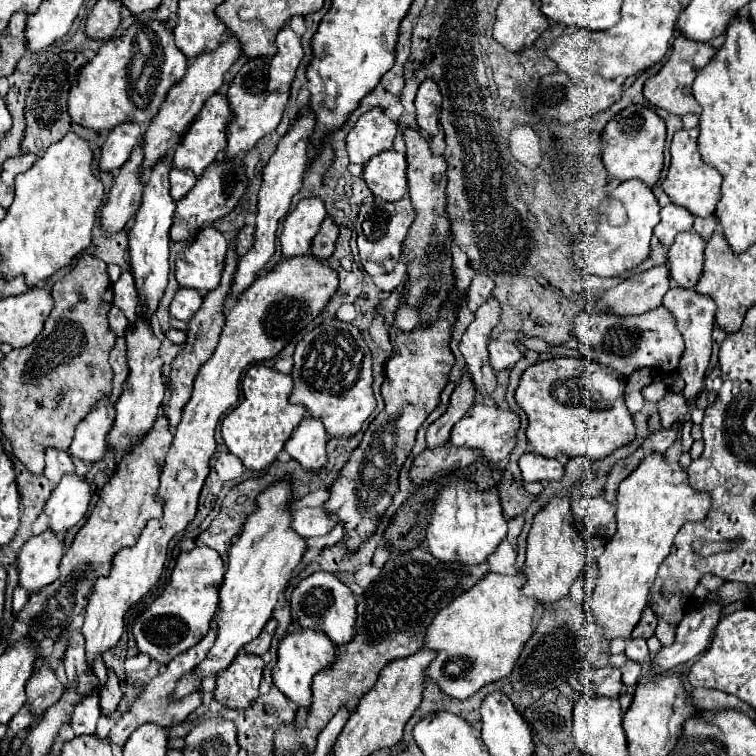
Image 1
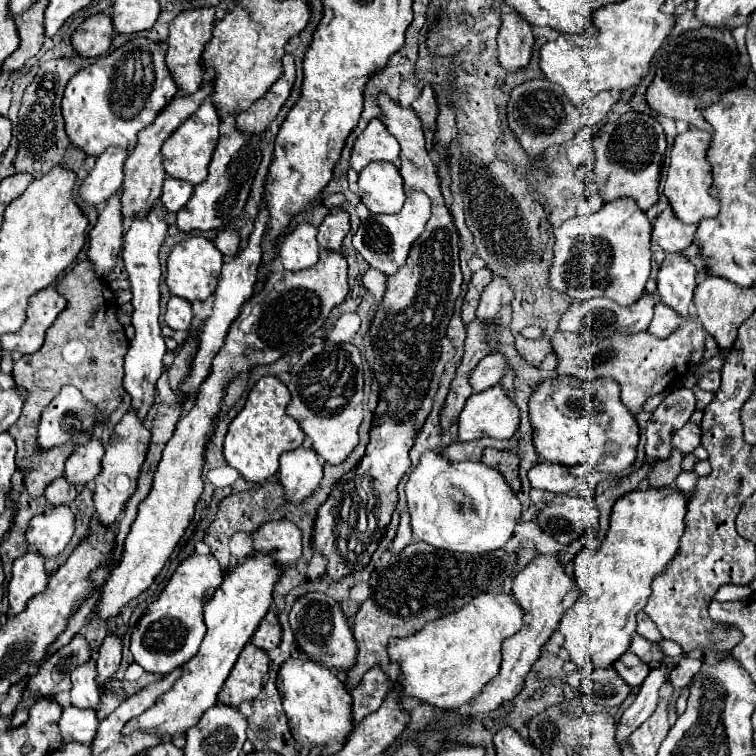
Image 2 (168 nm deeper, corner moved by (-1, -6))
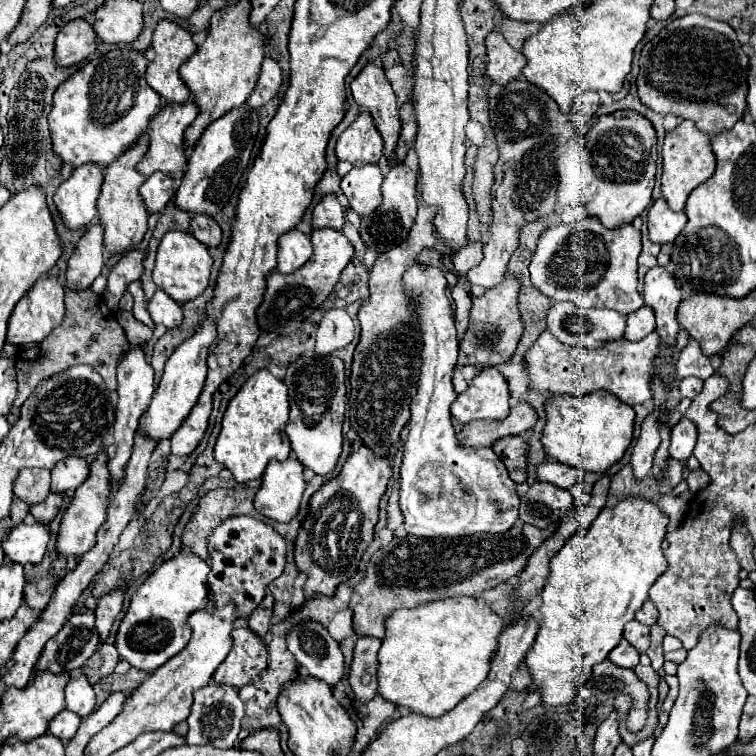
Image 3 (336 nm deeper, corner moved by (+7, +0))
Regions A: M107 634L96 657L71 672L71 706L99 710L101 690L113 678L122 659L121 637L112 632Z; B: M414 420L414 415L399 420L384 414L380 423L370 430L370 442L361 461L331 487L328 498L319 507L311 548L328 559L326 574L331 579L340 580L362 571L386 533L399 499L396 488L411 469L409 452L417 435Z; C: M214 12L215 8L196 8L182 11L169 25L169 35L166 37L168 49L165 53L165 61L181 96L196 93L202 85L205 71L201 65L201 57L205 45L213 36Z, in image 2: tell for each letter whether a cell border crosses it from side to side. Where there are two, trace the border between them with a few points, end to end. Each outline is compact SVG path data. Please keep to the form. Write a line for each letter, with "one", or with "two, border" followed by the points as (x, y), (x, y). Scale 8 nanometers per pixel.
A: two, border (95, 658), (96, 681), (101, 689)
B: one
C: one

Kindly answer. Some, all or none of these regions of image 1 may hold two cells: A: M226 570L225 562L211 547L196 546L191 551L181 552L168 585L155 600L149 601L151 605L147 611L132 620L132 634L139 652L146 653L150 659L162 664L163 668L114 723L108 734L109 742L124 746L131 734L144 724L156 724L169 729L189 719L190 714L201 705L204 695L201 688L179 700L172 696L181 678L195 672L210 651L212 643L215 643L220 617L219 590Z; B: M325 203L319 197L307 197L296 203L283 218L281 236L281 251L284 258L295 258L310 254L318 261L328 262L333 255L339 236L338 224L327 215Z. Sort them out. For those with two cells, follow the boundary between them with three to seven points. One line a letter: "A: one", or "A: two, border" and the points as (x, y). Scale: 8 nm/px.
A: two, border (217, 607), (203, 636), (194, 645), (177, 654), (163, 667)
B: two, border (327, 215), (321, 221), (318, 231), (312, 238), (309, 247), (310, 253)

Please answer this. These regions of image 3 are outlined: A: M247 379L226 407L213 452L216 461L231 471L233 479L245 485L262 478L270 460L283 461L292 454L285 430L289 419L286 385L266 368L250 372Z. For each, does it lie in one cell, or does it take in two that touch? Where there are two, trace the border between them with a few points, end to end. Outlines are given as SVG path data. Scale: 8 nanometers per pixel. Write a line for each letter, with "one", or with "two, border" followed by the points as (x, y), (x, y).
A: one

